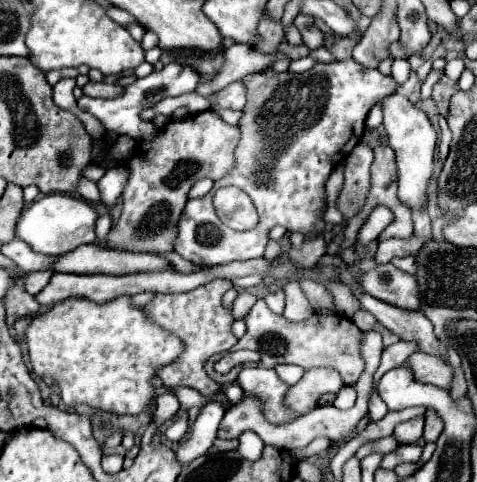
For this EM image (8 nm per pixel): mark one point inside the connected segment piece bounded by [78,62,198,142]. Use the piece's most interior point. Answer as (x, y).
(122, 114)

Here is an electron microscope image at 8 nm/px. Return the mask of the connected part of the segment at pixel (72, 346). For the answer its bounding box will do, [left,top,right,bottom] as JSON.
[26,296,184,414]

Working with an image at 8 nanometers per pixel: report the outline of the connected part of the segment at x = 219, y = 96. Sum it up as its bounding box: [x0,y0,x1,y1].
[214,80,246,110]

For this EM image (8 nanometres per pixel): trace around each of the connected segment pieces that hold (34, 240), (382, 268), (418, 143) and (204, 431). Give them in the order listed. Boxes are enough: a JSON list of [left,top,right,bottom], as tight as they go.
[[16,194,96,256],[360,264,420,310],[378,94,436,212],[174,402,224,464]]

